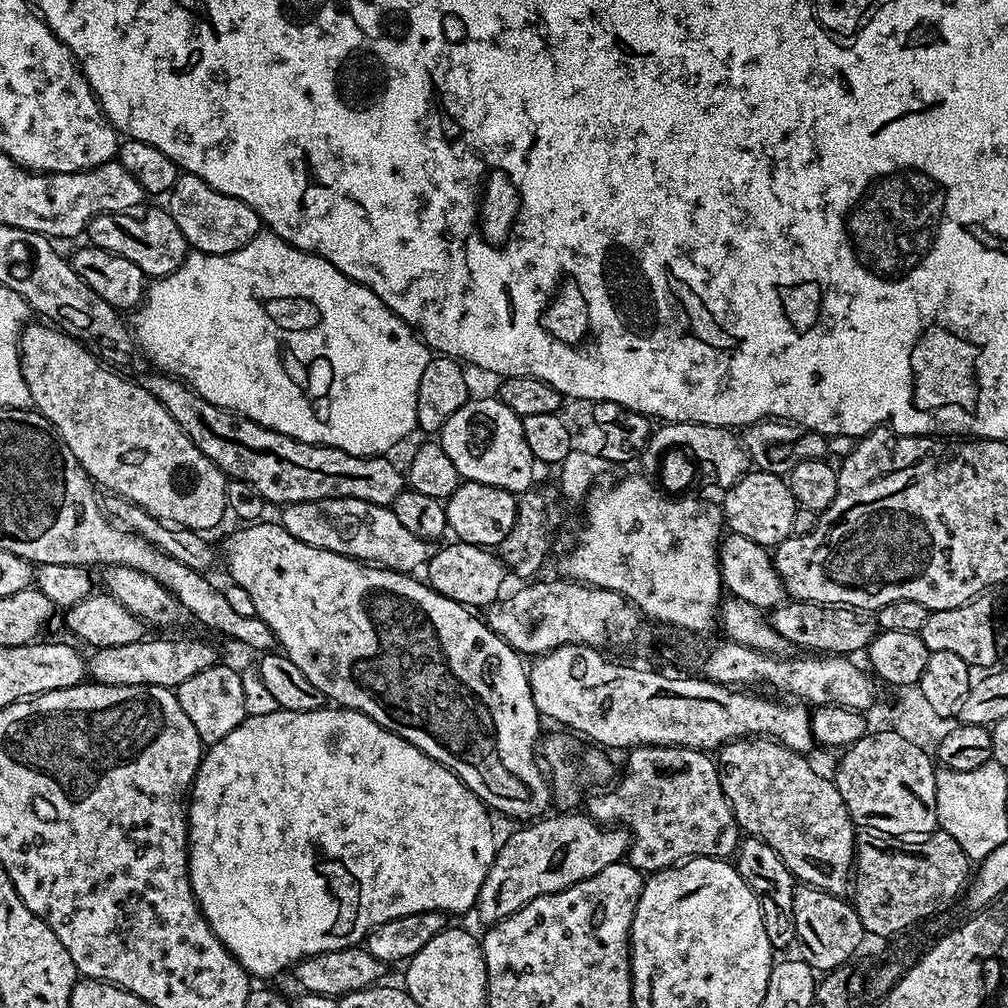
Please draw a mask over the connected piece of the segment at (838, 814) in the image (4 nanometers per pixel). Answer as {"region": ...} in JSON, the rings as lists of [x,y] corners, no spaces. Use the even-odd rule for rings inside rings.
{"region":[[[741,738],[731,740],[718,752],[720,785],[736,822],[747,835],[765,840],[786,862],[786,866],[801,885],[820,888],[835,896],[849,891],[854,876],[854,849],[857,829],[836,785],[827,776],[815,772],[807,755],[795,752],[775,738]]]}

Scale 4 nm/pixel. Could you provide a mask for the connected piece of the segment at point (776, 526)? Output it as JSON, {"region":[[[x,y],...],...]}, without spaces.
{"region":[[[749,470],[737,484],[731,484],[723,496],[722,511],[725,525],[731,531],[742,534],[742,538],[750,538],[765,546],[775,546],[792,535],[797,506],[785,477]]]}

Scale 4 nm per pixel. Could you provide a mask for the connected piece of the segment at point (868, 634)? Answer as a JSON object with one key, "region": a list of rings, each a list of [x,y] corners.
{"region":[[[789,599],[771,609],[770,619],[774,630],[778,630],[786,642],[808,654],[848,656],[856,654],[852,652],[863,653],[878,631],[871,615],[858,614],[857,609],[846,608],[842,604],[815,604]]]}

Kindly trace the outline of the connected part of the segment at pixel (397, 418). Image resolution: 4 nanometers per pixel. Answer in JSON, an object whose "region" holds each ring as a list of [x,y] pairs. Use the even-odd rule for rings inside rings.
{"region":[[[261,230],[246,246],[230,254],[210,254],[209,252],[189,251],[188,257],[168,276],[153,279],[147,285],[142,303],[135,309],[134,339],[139,351],[159,371],[167,372],[183,380],[193,392],[198,393],[206,402],[247,420],[258,422],[258,426],[286,434],[303,444],[322,444],[326,448],[337,448],[346,454],[355,456],[384,456],[395,444],[400,444],[411,432],[417,431],[418,382],[422,382],[422,373],[433,358],[427,344],[413,332],[374,290],[364,284],[354,282],[338,266],[330,266],[326,258],[315,256],[313,252],[303,252],[287,244],[273,232]]]}

